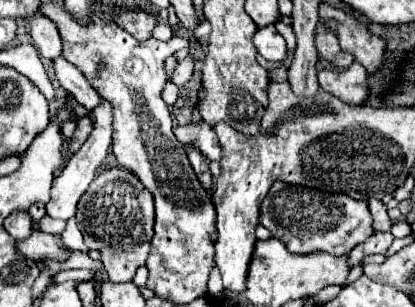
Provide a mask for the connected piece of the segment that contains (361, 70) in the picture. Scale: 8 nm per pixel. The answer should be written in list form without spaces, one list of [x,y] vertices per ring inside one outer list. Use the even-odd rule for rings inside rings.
[[[355,62],[343,72],[325,72],[319,70],[319,84],[325,92],[337,94],[351,104],[363,104],[367,96],[367,70],[363,64]]]

